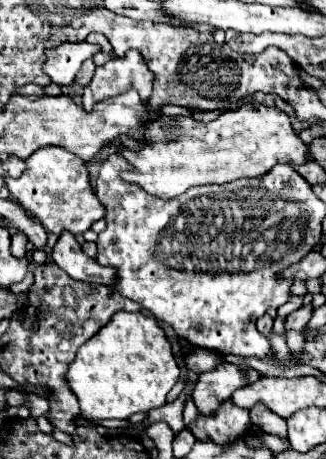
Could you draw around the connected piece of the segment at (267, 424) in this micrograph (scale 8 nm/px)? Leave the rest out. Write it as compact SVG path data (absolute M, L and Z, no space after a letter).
M257 405L257 407L251 409L251 423L255 427L259 427L263 433L273 433L273 435L279 435L279 437L287 435L285 425L273 425L273 423L285 423L285 419L275 415L275 413L271 413L263 405Z

